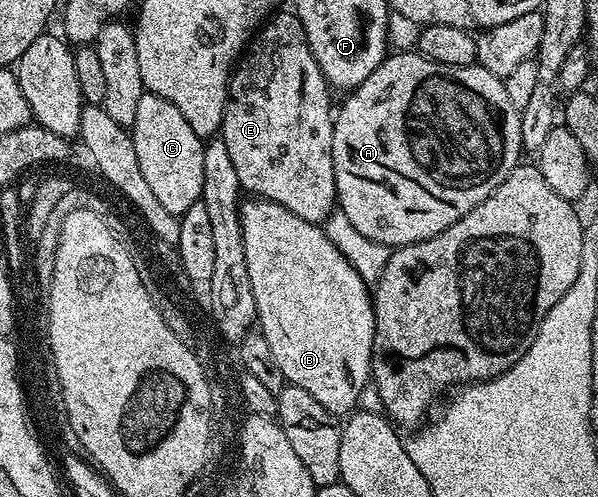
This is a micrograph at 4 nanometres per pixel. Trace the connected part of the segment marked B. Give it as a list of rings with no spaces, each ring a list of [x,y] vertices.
[[[261,198],[243,199],[242,210],[242,229],[244,230],[244,258],[248,262],[248,282],[252,286],[252,298],[256,298],[256,310],[258,318],[257,327],[260,329],[262,337],[268,342],[268,347],[272,349],[272,358],[276,358],[276,366],[280,366],[282,379],[286,384],[295,384],[300,386],[300,390],[308,390],[324,410],[334,413],[335,417],[342,418],[350,414],[359,407],[362,392],[371,383],[370,359],[374,353],[374,301],[372,299],[371,289],[365,280],[356,274],[356,270],[336,250],[336,246],[326,237],[325,231],[319,225],[312,222],[304,222],[304,218],[296,218],[292,210],[280,206],[271,200]]]

